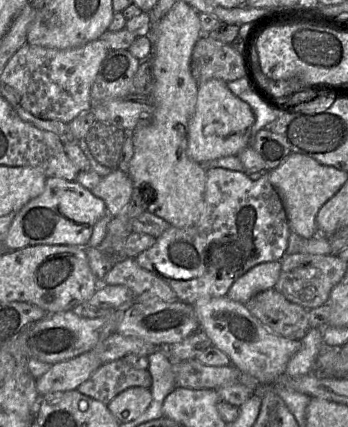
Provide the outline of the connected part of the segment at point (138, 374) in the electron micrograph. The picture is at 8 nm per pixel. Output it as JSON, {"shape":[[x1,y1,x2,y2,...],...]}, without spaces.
{"shape":[[118,359,102,364,76,390,107,405,122,391,136,386,150,388,151,384,147,369,135,369]]}

